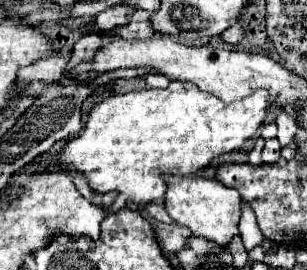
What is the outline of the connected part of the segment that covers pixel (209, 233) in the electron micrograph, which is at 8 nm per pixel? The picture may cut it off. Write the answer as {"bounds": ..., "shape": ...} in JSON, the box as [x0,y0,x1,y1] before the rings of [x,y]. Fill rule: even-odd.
{"bounds":[165,176,241,246],"shape":[[[175,176],[167,178],[165,210],[173,222],[187,226],[193,232],[193,236],[201,236],[211,242],[217,242],[219,246],[225,246],[237,234],[237,224],[241,216],[241,198],[233,188],[223,186],[219,180]]]}

